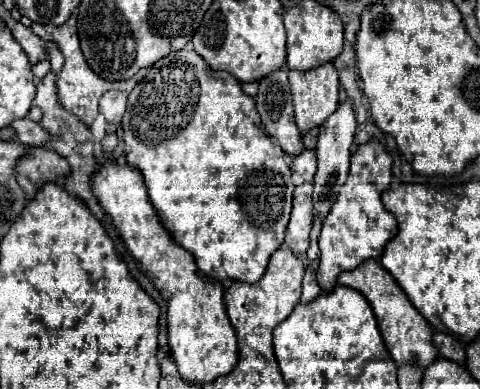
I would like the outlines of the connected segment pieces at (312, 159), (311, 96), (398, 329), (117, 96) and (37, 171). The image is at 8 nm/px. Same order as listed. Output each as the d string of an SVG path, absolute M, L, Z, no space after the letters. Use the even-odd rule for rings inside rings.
M304 148L300 154L294 156L292 170L294 170L296 174L300 174L306 182L312 182L314 174L316 174L316 152Z
M328 62L312 70L290 70L290 90L294 102L294 118L302 132L322 126L338 108L338 74Z
M366 260L356 270L342 272L338 276L338 284L354 288L368 298L368 302L376 314L384 344L386 344L386 348L396 364L400 360L420 360L420 364L424 364L424 368L426 368L438 356L438 352L432 344L432 326L414 308L414 304L408 300L408 296L398 286L398 282L390 276L388 270L382 268L382 264L378 260Z
M110 90L100 98L100 112L104 114L108 122L120 124L124 110L126 110L126 102L128 102L128 92Z
M46 146L28 148L16 164L16 180L28 194L28 198L32 198L44 182L54 182L58 176L66 176L68 172L70 166L64 156L54 150L48 150Z

